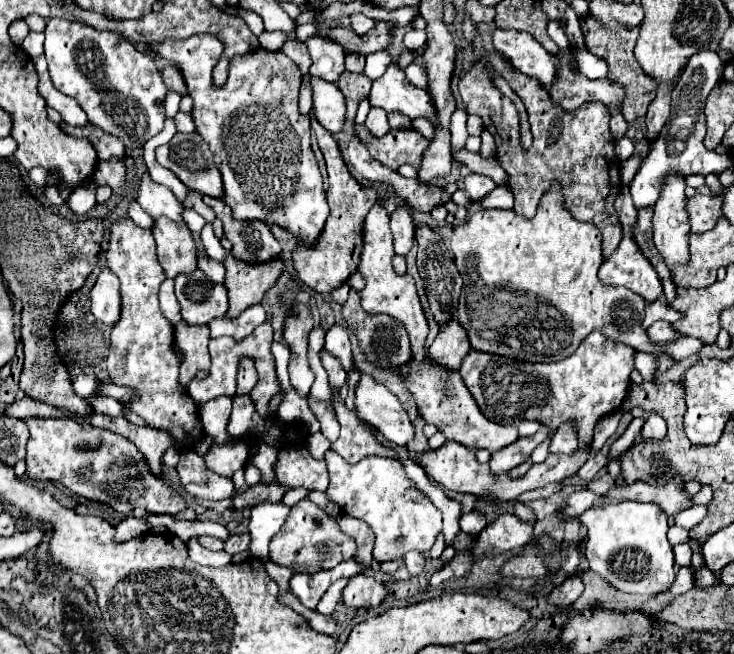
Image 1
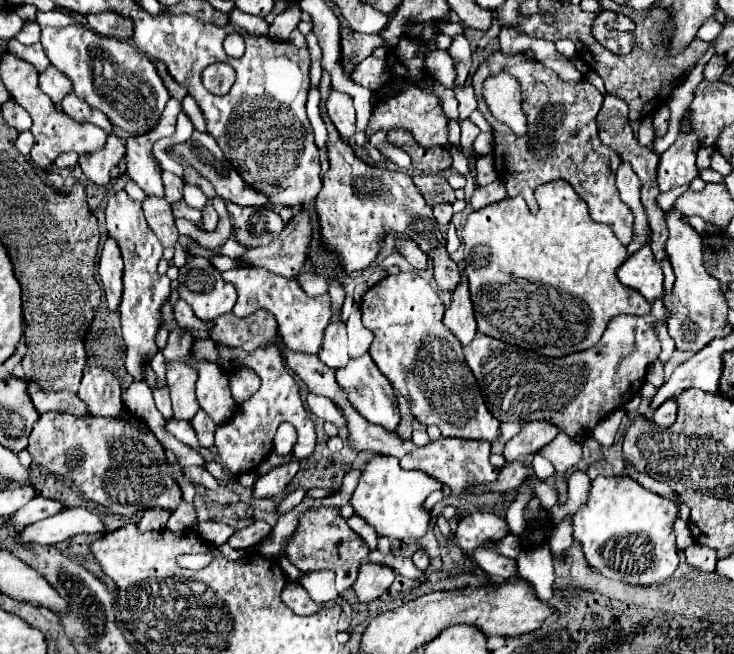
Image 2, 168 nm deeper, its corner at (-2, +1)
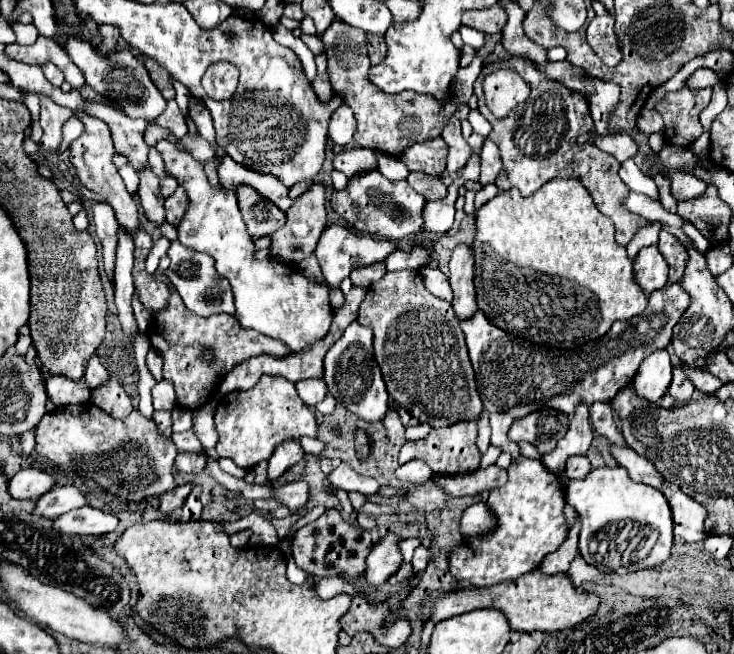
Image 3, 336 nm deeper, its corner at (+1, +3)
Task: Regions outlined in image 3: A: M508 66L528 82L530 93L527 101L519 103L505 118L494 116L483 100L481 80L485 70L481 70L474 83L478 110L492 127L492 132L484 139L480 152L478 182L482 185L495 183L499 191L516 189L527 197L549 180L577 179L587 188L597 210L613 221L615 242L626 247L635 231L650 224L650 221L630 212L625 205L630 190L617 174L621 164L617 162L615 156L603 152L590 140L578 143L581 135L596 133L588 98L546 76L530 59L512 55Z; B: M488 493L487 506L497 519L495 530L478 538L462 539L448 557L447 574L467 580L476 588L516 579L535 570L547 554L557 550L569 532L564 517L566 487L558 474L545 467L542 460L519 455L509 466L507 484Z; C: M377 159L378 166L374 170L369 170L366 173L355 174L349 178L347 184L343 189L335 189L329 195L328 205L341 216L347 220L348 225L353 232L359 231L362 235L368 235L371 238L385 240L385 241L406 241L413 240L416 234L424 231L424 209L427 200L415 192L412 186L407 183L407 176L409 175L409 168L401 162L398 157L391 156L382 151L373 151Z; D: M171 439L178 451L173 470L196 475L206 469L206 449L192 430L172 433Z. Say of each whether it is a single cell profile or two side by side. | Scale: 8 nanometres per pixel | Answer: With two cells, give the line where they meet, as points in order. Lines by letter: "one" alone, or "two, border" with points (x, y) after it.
A: two, border (487, 137), (498, 148), (501, 160), (501, 169), (496, 175), (494, 182)
B: one
C: two, border (376, 169), (394, 181), (406, 179)
D: two, border (178, 453), (191, 452), (205, 455)

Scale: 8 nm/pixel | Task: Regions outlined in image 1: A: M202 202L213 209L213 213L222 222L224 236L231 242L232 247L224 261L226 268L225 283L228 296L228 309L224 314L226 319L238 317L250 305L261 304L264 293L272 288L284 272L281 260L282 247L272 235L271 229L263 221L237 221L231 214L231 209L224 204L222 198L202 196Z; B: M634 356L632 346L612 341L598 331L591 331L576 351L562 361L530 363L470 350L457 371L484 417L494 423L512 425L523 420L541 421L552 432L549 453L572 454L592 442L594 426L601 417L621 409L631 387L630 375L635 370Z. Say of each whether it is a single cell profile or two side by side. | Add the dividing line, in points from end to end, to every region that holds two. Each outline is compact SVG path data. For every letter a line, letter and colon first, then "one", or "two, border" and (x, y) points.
A: two, border (228, 253), (240, 260), (252, 263), (280, 257)
B: two, border (552, 433), (561, 423), (571, 422), (576, 428), (576, 439), (579, 447)

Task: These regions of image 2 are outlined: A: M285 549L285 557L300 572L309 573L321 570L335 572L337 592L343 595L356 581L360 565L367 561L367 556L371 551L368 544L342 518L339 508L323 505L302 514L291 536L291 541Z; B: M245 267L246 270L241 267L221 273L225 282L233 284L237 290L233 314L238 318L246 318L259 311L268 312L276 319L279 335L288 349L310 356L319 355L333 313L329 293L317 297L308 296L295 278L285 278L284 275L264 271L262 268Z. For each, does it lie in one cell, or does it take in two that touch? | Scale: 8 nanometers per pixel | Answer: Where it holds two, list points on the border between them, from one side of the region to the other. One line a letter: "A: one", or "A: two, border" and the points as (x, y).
A: one
B: one

